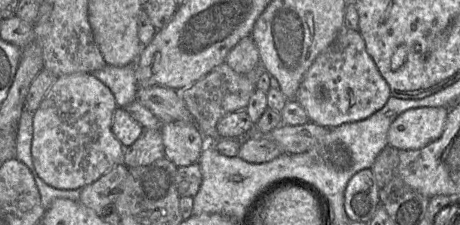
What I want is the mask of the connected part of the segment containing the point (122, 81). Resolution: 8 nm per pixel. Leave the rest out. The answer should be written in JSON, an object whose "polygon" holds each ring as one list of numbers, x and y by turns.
{"polygon":[[106,64,104,68,94,71,91,74,98,78,102,83,104,83,115,97,115,101,118,107,125,107,133,101,137,100,138,85,136,82,136,65,135,74,131,73,119,73,118,68,112,65]]}

